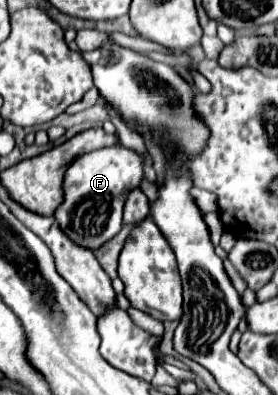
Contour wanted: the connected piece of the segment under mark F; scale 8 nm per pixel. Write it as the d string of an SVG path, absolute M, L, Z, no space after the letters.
M102 147L78 157L64 175L64 201L54 211L60 229L68 239L86 249L100 249L122 229L122 205L126 193L140 185L144 171L138 153L122 147Z

